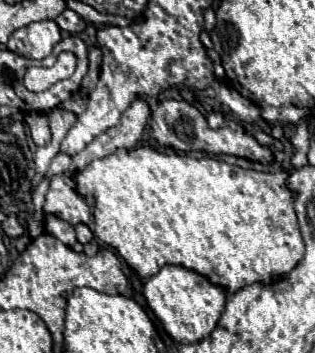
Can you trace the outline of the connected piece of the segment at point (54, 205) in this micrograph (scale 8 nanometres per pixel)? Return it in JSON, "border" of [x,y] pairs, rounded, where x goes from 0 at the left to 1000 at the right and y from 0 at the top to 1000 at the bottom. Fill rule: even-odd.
{"border":[[[175,499],[156,516],[156,538],[137,578],[137,612],[149,606],[175,606],[232,640],[251,629],[283,635],[289,623],[270,567],[225,527],[206,527],[194,499]]]}

